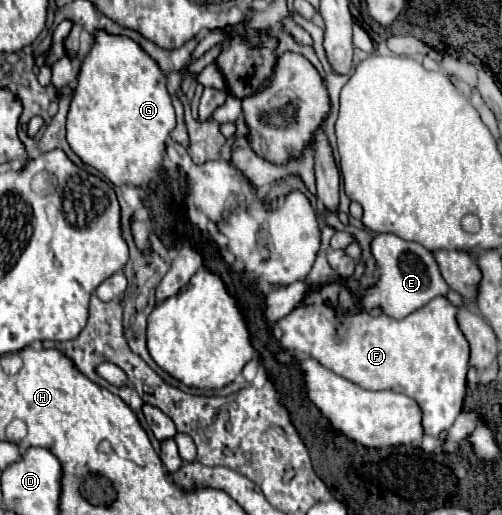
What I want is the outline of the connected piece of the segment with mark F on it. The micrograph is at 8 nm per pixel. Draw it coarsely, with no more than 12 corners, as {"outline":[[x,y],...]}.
{"outline":[[362,275],[314,285],[280,347],[370,391],[408,395],[426,435],[466,395],[468,341],[446,297],[372,317]]}

